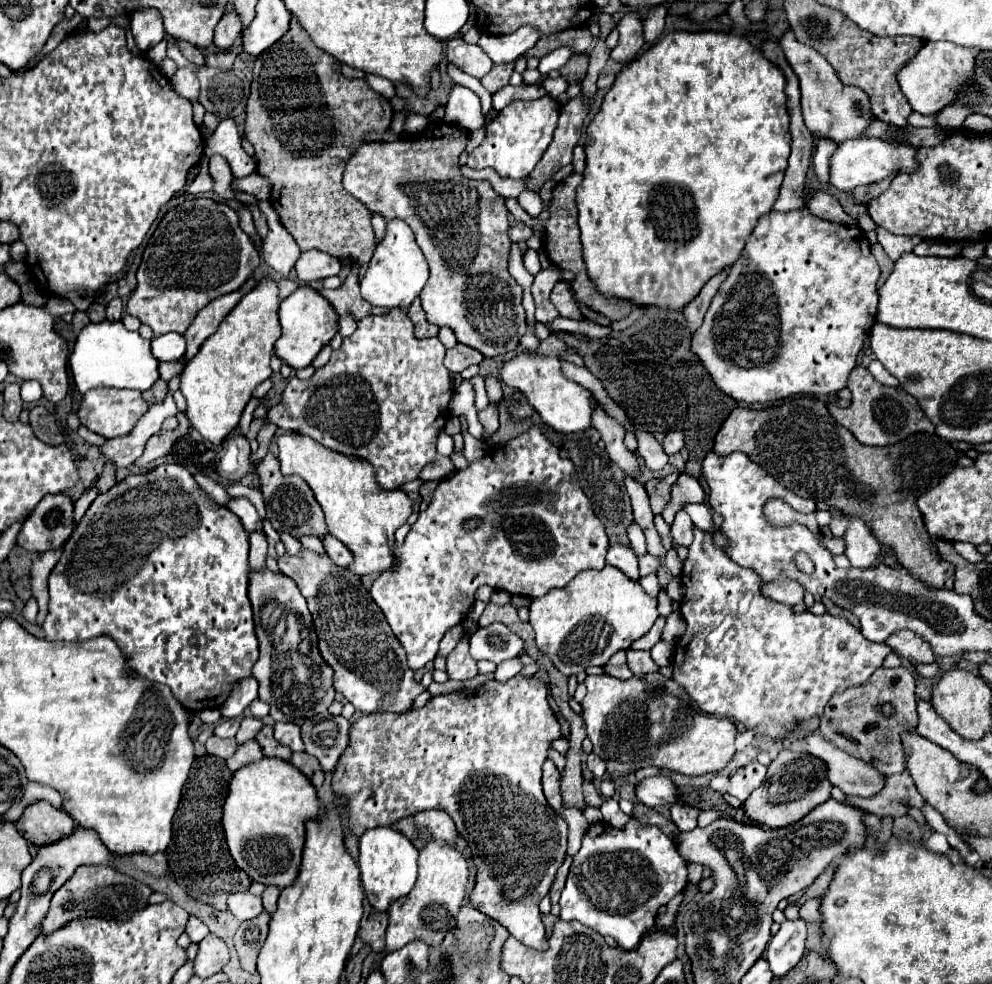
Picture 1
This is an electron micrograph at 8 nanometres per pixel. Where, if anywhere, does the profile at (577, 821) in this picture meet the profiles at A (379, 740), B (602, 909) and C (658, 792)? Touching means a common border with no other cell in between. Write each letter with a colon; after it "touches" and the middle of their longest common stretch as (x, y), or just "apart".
A: touches (567, 833)
B: touches (582, 840)
C: apart

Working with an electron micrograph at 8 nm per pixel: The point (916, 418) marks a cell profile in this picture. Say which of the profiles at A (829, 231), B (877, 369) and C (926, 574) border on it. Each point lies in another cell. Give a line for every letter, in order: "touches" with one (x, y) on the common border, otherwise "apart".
A: touches (849, 373)
B: touches (879, 381)
C: touches (865, 443)

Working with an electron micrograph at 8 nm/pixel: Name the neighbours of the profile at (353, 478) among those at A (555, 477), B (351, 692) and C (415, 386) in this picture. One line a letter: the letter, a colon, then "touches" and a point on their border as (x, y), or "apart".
A: touches (393, 555)
B: touches (354, 572)
C: touches (346, 455)

